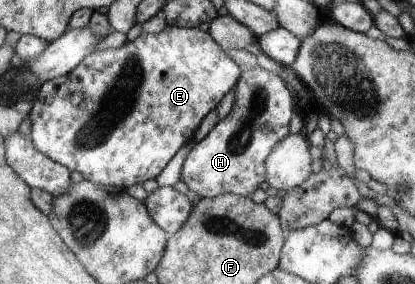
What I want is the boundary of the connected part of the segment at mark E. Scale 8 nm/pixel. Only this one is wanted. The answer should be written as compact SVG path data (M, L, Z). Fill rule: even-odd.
M167 25L167 27L158 34L142 33L134 41L126 42L118 49L104 49L104 51L95 51L86 55L82 62L70 71L67 75L46 81L38 88L38 96L29 117L32 122L32 131L30 131L30 140L40 153L46 155L48 159L66 167L70 172L78 171L84 177L84 180L92 183L118 187L124 190L133 185L142 185L145 181L156 179L168 165L170 159L194 137L194 131L198 129L200 121L214 109L219 106L222 100L235 89L236 83L240 80L240 67L228 57L228 53L216 43L209 32L204 32L199 27L182 28Z

